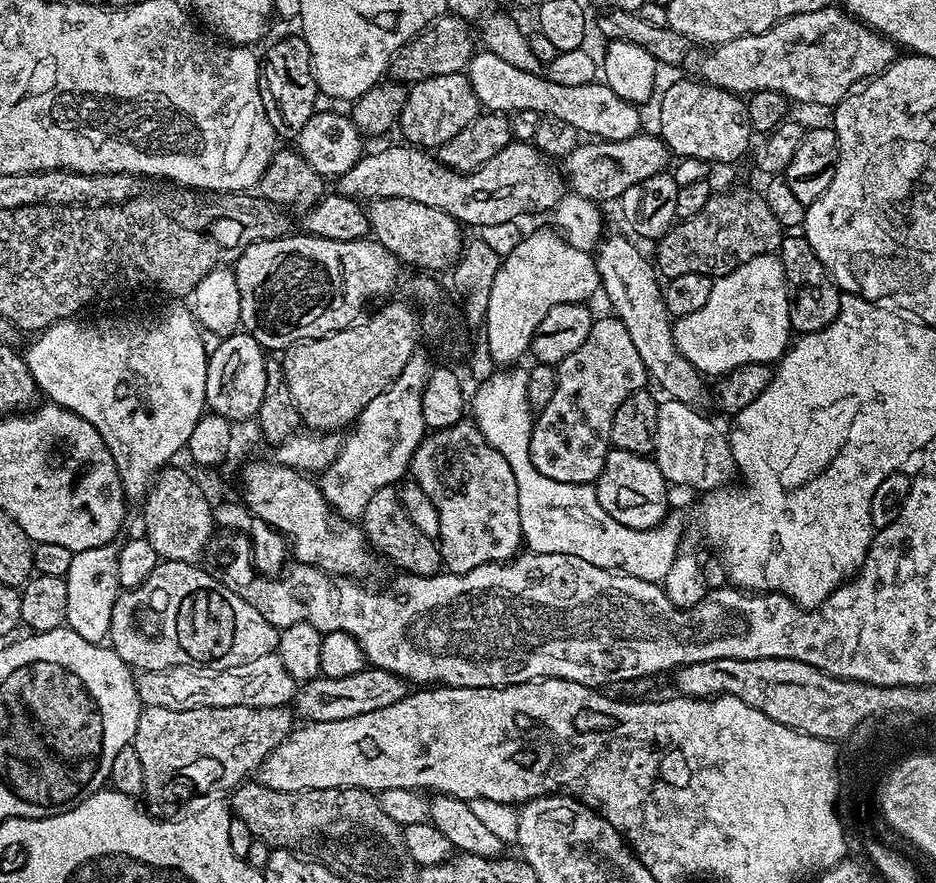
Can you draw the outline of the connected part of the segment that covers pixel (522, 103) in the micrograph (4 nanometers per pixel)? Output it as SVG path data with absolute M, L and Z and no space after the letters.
M512 67L508 72L508 88L512 88L512 113L534 112L536 116L556 117L574 126L581 134L589 137L624 141L640 131L639 107L622 100L608 84L600 80L583 83L580 86L559 85L550 82L544 75Z

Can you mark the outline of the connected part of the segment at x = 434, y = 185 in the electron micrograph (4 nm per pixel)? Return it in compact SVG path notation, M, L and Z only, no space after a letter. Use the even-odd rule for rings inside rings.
M508 143L501 152L494 154L494 158L490 158L490 162L466 173L447 168L435 155L415 146L369 151L354 167L346 170L346 174L335 177L334 192L361 202L390 198L422 202L422 206L434 206L450 214L462 226L473 224L476 230L494 226L494 222L520 220L527 212L547 213L566 195L565 177L539 148L531 143L516 143Z

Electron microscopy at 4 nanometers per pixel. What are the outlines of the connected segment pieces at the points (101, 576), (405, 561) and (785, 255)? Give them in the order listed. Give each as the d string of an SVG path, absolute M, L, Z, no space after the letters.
M115 543L103 544L73 555L66 586L66 621L86 642L103 645L108 640L114 602L122 591L118 578L118 548Z
M389 486L378 490L378 494L370 498L370 503L366 506L362 517L362 527L364 537L372 545L373 552L383 559L385 556L390 563L397 564L401 573L413 576L435 576L441 571L439 543L433 537L422 534L422 530L418 530L418 526L410 522L410 514L404 509L400 493L395 487Z
M802 234L785 235L781 239L778 255L788 279L788 309L793 333L817 332L830 326L840 309L842 292L830 273L824 269L818 254L814 254L808 239Z

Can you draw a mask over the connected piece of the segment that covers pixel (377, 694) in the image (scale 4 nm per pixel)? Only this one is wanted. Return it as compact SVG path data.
M365 668L358 674L346 675L345 678L316 677L305 681L293 697L295 713L305 721L316 723L341 721L343 718L354 718L358 714L368 714L373 710L394 705L410 694L410 686L400 676L381 668Z

